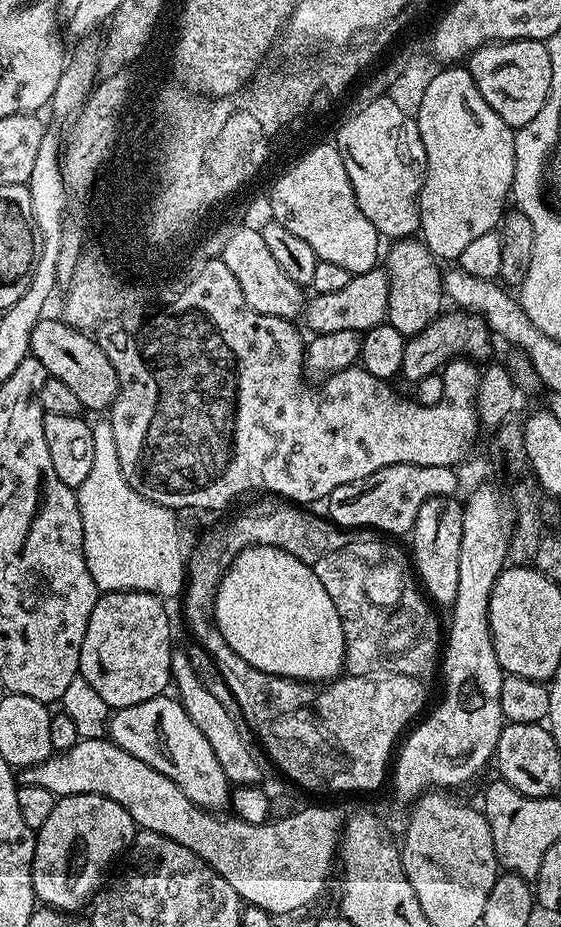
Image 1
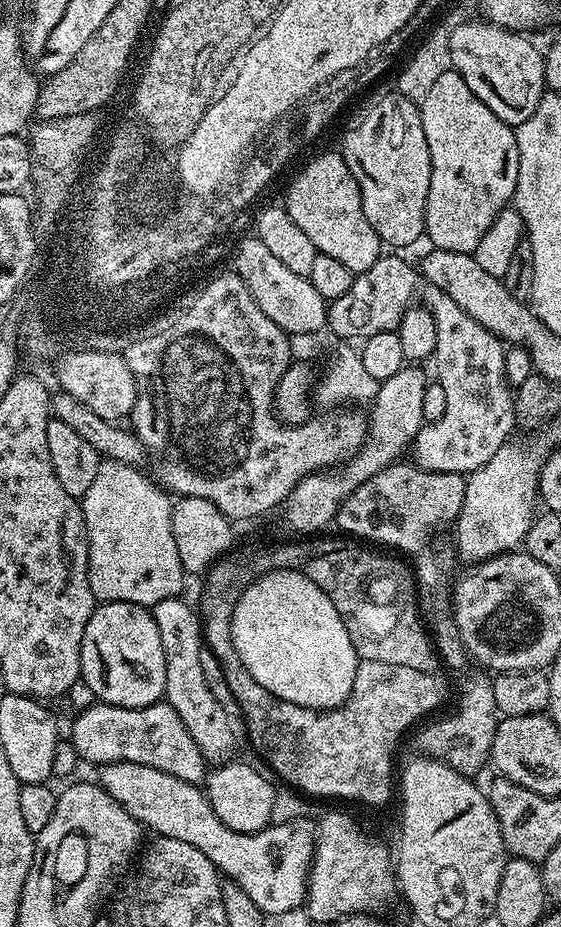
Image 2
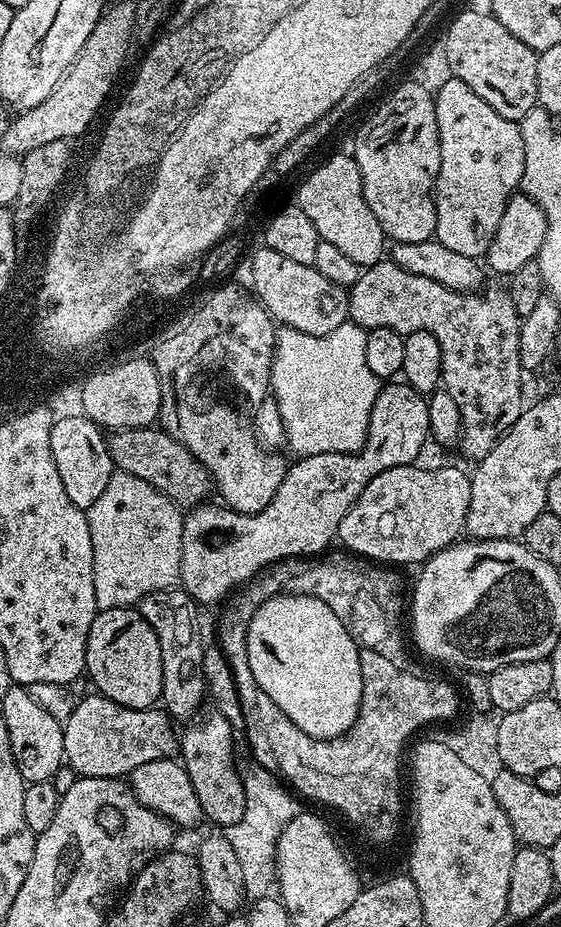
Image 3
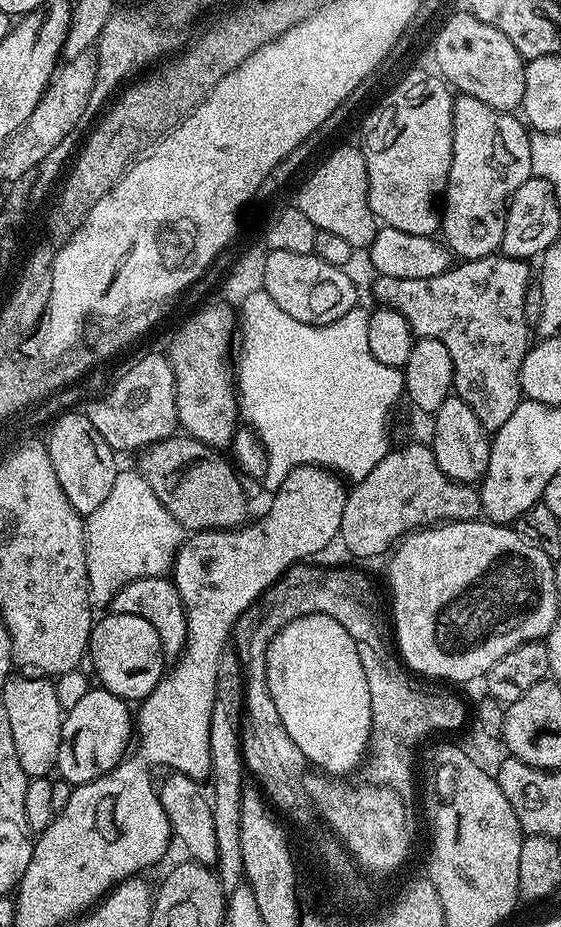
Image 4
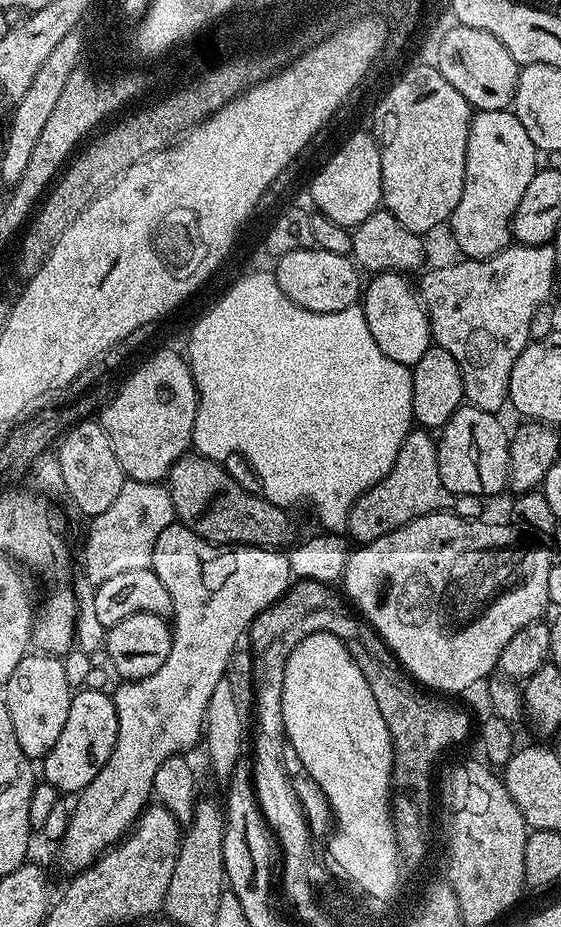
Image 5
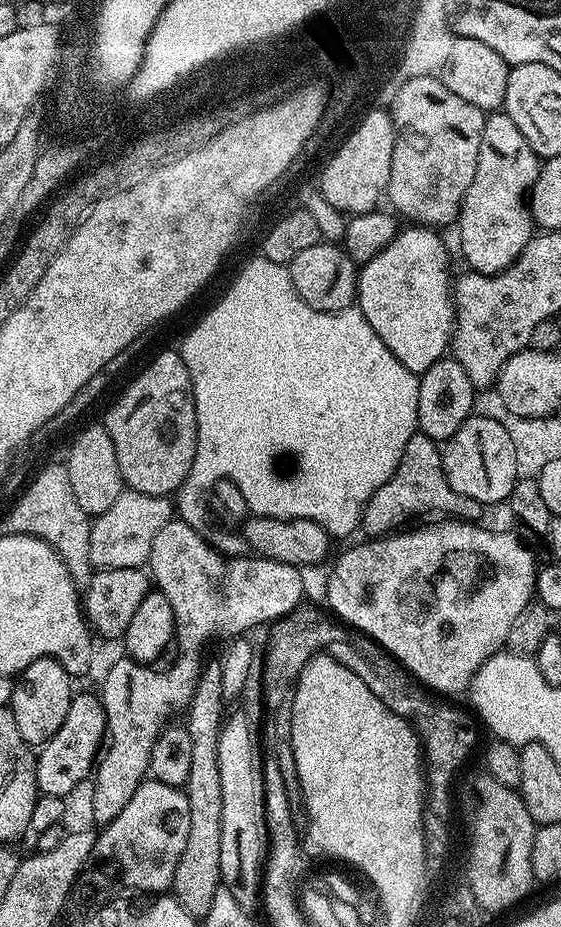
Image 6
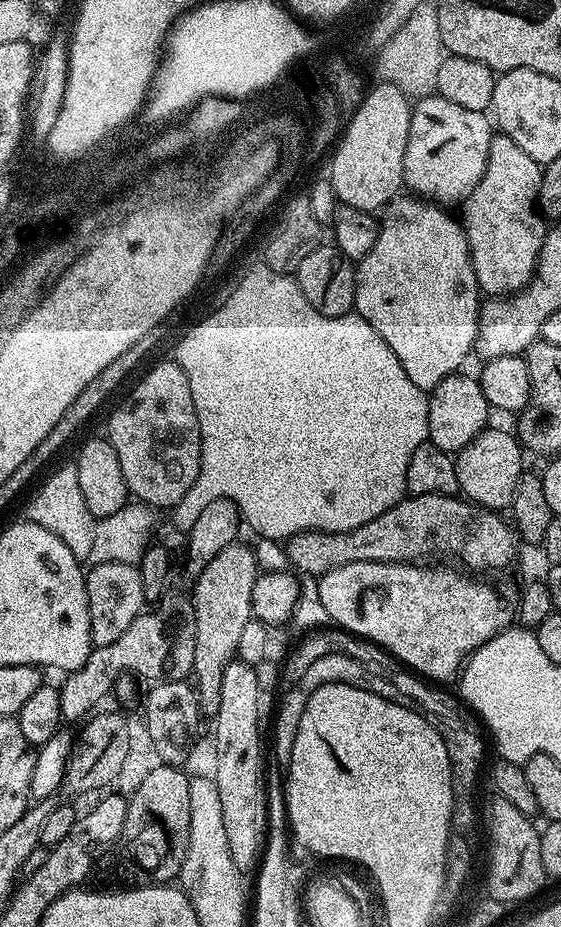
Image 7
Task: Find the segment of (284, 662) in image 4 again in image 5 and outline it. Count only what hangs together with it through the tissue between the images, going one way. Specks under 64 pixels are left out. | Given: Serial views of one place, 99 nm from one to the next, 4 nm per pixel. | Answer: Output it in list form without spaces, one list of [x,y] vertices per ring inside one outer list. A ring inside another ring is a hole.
[[[315,632],[292,647],[284,671],[282,700],[278,704],[278,711],[284,723],[291,755],[300,759],[309,778],[328,799],[327,807],[331,814],[339,817],[339,831],[332,844],[336,860],[364,887],[372,889],[378,896],[388,896],[396,880],[396,849],[399,848],[393,824],[392,763],[396,750],[386,720],[374,698],[374,691],[370,690],[358,663],[352,660],[345,641],[329,632]]]

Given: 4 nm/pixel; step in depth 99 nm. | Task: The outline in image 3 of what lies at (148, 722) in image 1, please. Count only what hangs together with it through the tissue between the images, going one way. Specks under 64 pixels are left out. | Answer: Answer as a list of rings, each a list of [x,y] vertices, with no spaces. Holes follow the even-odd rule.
[[[91,695],[78,701],[68,721],[62,724],[65,761],[79,777],[119,779],[131,775],[145,762],[170,758],[177,751],[178,732],[172,729],[167,711],[156,706],[127,708],[105,696]]]

